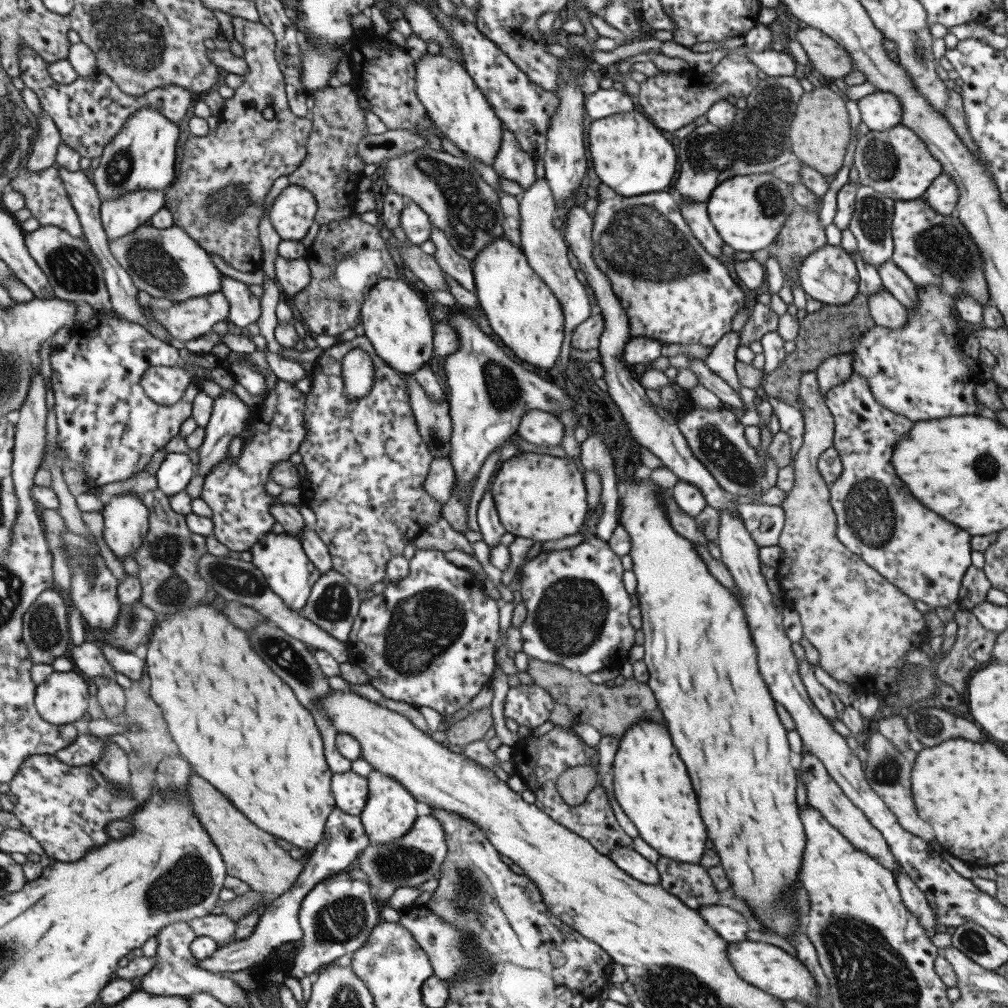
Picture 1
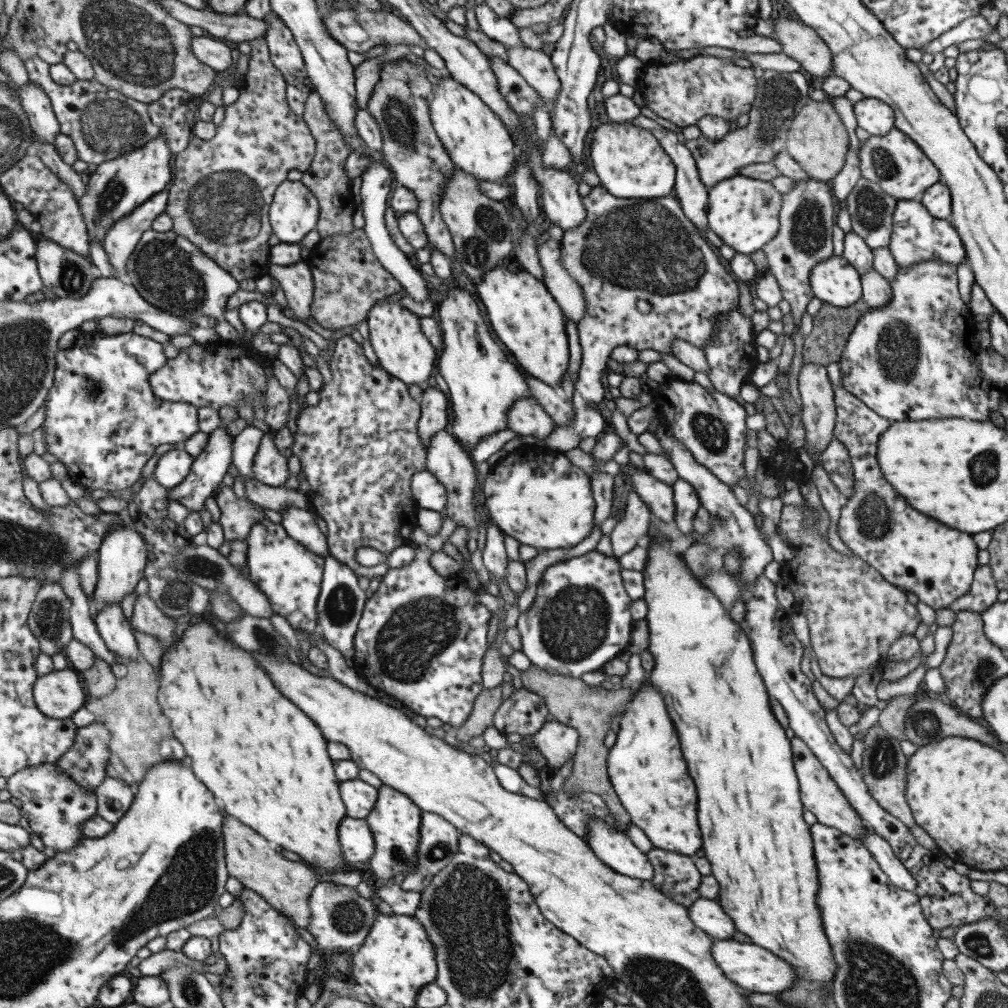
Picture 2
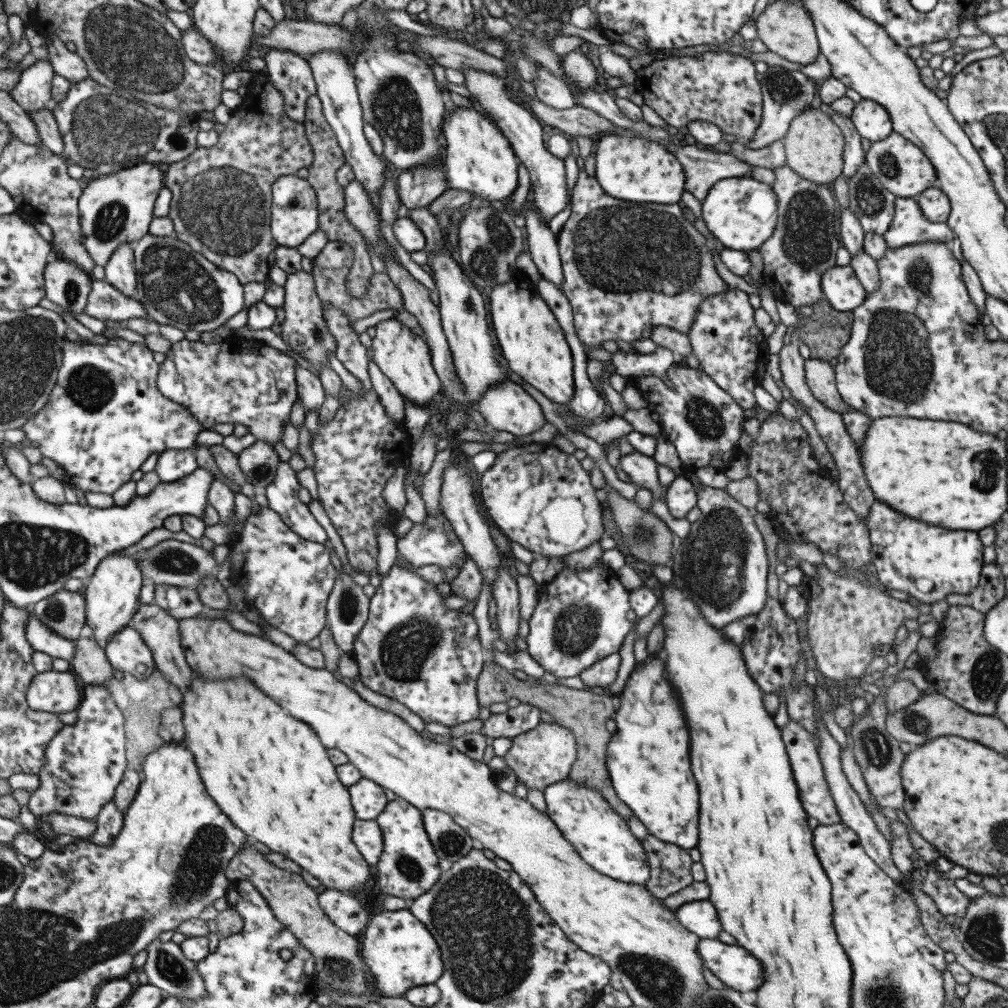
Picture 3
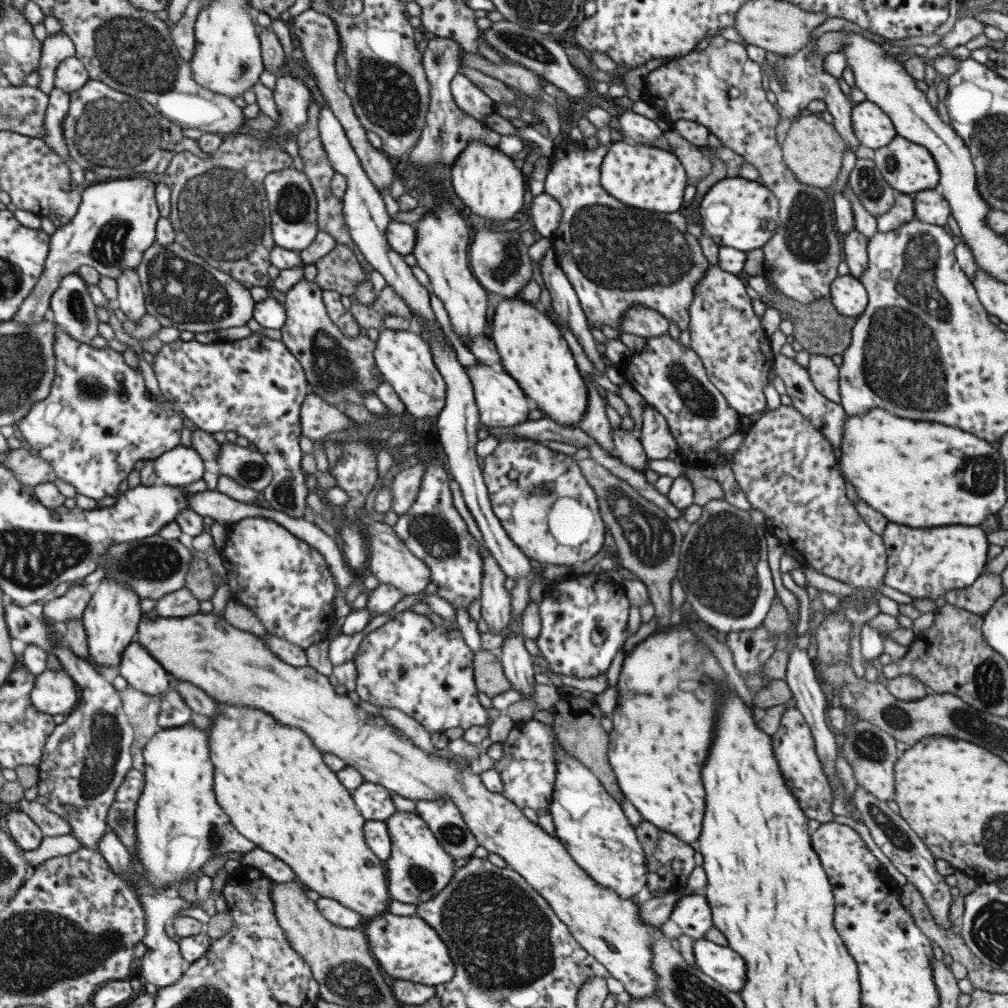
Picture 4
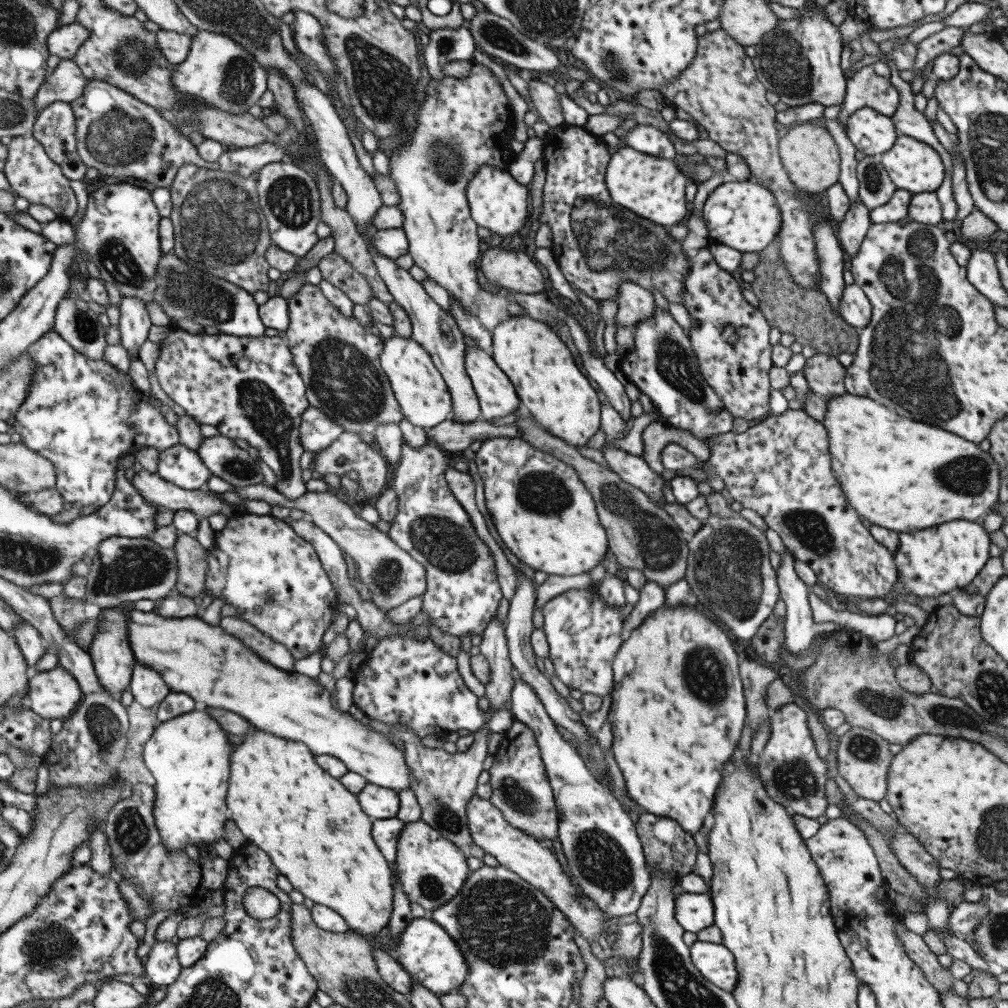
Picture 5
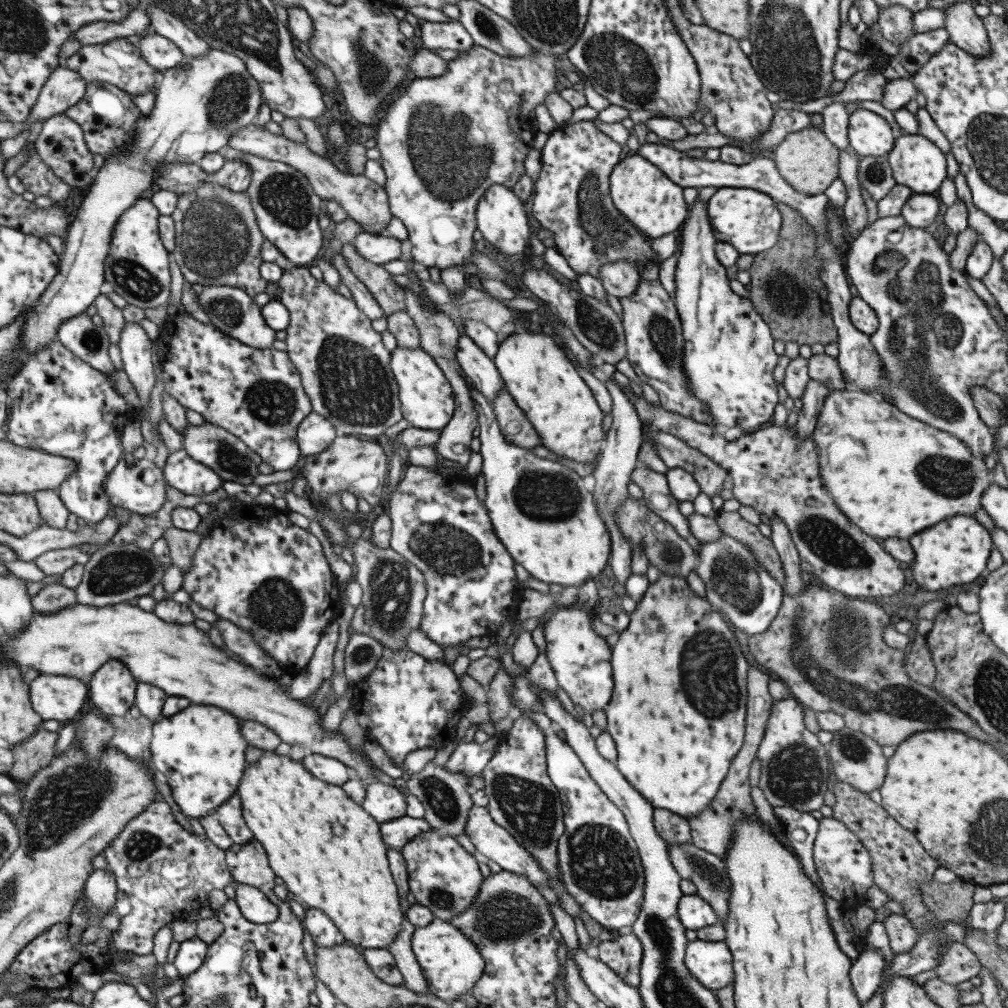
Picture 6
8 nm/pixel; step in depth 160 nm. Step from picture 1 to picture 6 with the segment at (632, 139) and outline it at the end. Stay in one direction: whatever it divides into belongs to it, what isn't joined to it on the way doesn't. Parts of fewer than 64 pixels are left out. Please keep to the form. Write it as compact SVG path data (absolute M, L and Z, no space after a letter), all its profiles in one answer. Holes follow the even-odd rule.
M623 155L609 175L609 194L613 206L648 238L659 238L682 226L688 209L681 195L682 188L673 184L656 166L641 155Z

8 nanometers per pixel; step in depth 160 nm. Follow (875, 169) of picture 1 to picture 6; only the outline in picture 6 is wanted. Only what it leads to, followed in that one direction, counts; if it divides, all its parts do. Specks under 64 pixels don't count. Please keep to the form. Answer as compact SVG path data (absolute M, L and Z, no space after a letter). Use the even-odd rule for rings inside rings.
M902 134L896 138L886 159L894 182L910 188L915 194L935 194L946 178L943 153L930 140L918 134Z

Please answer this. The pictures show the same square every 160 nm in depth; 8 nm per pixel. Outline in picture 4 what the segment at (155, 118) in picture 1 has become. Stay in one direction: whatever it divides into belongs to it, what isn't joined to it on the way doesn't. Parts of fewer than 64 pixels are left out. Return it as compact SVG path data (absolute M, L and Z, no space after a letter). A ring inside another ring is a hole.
M119 178L99 180L98 183L82 189L80 201L73 218L68 223L56 227L50 235L47 257L43 262L43 271L41 271L32 292L29 292L29 296L21 302L21 305L15 311L15 315L12 317L13 321L25 325L43 321L43 317L50 310L49 297L57 291L57 285L61 283L63 276L76 274L81 265L89 266L99 275L111 279L119 279L121 271L125 271L125 269L136 270L137 265L141 263L141 255L154 243L154 228L157 219L160 217L154 199L154 186L155 184L145 178Z

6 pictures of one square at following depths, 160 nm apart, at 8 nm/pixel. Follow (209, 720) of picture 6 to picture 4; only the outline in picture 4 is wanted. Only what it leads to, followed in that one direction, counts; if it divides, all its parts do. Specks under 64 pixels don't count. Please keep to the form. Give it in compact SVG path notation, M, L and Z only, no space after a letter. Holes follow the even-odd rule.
M191 722L182 727L173 727L166 729L159 729L153 737L145 744L145 747L142 750L142 758L144 761L144 770L143 770L143 790L141 795L137 800L137 805L135 805L135 813L133 813L133 822L135 822L136 830L136 845L134 852L131 852L130 855L134 858L134 861L137 865L137 872L153 886L155 889L161 889L163 892L167 892L171 895L175 895L173 890L177 890L182 882L196 881L199 877L203 875L201 868L204 862L210 857L213 857L214 860L222 861L225 863L225 859L222 859L220 856L226 852L249 852L253 850L256 846L249 842L246 838L243 838L239 834L235 827L229 823L228 817L221 811L221 808L216 804L215 796L213 796L213 764L209 762L209 744L207 744L207 736L205 733L196 727L193 727Z

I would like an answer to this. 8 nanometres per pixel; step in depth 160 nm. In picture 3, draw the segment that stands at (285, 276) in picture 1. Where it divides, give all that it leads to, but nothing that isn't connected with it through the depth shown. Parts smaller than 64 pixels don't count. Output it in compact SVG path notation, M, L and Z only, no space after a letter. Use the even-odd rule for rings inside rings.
M301 269L293 274L287 275L285 284L283 284L284 302L283 302L283 322L281 322L281 334L279 337L287 344L289 350L297 352L301 358L304 358L319 372L322 366L329 366L327 363L327 354L335 352L335 336L330 334L328 323L323 321L321 303L314 292L314 283L311 274L303 272Z

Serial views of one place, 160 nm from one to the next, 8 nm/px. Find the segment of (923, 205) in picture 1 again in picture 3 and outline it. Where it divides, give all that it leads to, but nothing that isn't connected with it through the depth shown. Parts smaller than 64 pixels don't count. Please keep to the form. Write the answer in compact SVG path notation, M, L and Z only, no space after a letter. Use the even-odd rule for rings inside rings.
M896 197L893 218L882 237L887 247L897 248L921 241L941 241L946 244L954 238L954 234L945 223L929 222L912 197Z

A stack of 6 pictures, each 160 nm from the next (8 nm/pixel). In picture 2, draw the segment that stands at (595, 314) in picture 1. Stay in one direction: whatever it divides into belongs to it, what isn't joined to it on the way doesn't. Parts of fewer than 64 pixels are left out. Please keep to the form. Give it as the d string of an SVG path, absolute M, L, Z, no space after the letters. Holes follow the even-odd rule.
M600 184L590 188L589 193L581 197L581 204L585 209L585 218L575 228L563 231L562 240L560 243L561 250L561 265L563 269L567 271L567 275L571 276L571 279L581 287L581 293L585 298L585 310L581 320L576 324L577 340L581 347L581 362L579 370L577 371L576 380L573 380L573 394L571 403L573 404L573 414L571 420L565 426L554 425L553 430L544 438L544 442L549 449L554 449L557 452L564 452L577 447L577 444L583 440L583 438L598 437L604 430L605 421L600 413L593 411L591 408L587 408L589 404L600 404L603 400L603 382L601 382L601 372L605 368L605 362L610 358L610 352L616 346L628 346L635 350L645 350L645 348L651 348L657 352L670 352L670 346L673 340L687 341L689 344L702 348L708 345L708 341L717 334L717 316L721 314L727 314L729 309L738 307L739 291L733 275L727 274L725 268L721 266L715 252L707 244L707 240L694 227L694 224L682 213L681 207L676 199L672 196L663 196L661 198L645 198L625 200L622 198L613 198ZM644 300L649 304L649 312L643 314L637 310L637 302Z

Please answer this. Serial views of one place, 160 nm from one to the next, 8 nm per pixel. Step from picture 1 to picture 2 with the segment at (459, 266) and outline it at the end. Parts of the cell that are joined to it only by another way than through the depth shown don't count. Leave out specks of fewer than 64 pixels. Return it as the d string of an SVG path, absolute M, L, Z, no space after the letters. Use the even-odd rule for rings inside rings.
M402 59L397 60L395 63L385 63L380 69L378 80L374 84L366 102L365 110L371 114L375 124L377 124L382 140L380 151L384 156L385 162L389 164L392 177L397 182L401 182L405 188L411 189L417 197L418 207L414 213L421 221L427 242L431 243L437 249L437 252L442 252L445 260L453 262L455 260L455 252L452 238L441 218L439 208L442 188L444 188L448 178L450 178L453 164L441 141L437 138L430 121L428 97L432 94L432 87L433 84L427 81L423 69L421 70L417 64L409 63Z

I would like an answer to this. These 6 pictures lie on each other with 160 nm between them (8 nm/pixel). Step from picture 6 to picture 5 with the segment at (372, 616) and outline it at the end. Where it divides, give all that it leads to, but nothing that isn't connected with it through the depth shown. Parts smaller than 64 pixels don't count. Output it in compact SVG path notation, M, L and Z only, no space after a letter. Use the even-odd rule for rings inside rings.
M252 484L236 487L232 490L238 494L240 500L264 500L269 505L297 508L304 512L306 518L330 537L335 544L347 554L357 566L358 586L365 586L369 590L370 601L384 612L403 604L409 598L421 596L426 589L425 569L407 552L401 550L393 541L373 527L373 524L361 520L351 511L348 505L335 497L335 491L330 489L324 492L308 492L304 496L290 501L279 491L266 484Z

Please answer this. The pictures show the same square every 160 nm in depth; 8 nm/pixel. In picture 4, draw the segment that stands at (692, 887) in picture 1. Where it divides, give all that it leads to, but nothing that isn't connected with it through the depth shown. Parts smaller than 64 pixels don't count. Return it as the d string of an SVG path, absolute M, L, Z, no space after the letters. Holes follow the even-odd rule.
M645 820L639 821L634 826L636 839L641 845L645 857L647 870L646 887L644 894L665 890L666 893L673 893L686 887L687 878L694 868L693 848L686 842L679 840L674 834L653 826Z

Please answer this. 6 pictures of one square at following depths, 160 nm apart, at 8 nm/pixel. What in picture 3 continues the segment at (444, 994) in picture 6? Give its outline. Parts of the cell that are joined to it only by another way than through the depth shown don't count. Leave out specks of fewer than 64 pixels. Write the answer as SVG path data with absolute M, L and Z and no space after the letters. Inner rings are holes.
M408 909L375 914L358 939L360 957L371 976L372 990L380 996L401 997L409 988L433 984L443 974L444 964L435 939Z

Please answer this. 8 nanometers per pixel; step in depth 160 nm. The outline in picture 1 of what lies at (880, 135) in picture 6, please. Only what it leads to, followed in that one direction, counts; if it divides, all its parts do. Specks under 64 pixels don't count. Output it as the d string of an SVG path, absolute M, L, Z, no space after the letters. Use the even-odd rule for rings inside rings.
M875 91L855 102L860 121L867 126L868 130L881 132L900 124L902 106L891 92Z

